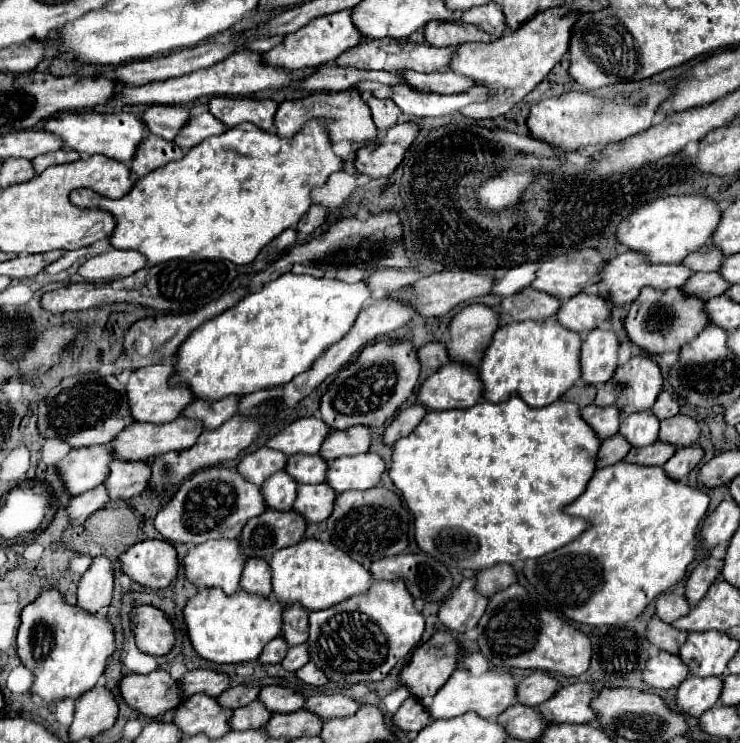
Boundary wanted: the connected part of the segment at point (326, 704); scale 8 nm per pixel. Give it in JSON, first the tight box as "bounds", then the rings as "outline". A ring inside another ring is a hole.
{"bounds":[306,695,360,719],"outline":[[[312,695],[306,701],[306,709],[320,715],[322,719],[334,719],[334,717],[348,717],[354,715],[360,709],[360,703],[346,697],[346,695]]]}

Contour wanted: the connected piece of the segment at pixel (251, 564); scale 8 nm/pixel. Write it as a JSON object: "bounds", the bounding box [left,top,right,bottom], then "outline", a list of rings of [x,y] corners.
{"bounds":[240,559,272,595],"outline":[[[248,559],[244,567],[244,577],[240,579],[240,585],[248,593],[260,593],[270,595],[272,593],[272,571],[266,559]]]}

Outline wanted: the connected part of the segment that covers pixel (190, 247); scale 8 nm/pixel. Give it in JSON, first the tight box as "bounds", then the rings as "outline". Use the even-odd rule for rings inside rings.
{"bounds":[70,121,342,265],"outline":[[[308,121],[290,139],[280,139],[272,133],[260,133],[256,125],[240,123],[232,129],[226,129],[218,137],[208,137],[200,145],[192,147],[182,159],[170,161],[164,167],[158,167],[156,171],[138,179],[134,187],[120,199],[100,197],[92,189],[76,189],[70,193],[70,201],[76,207],[108,211],[116,221],[108,243],[114,249],[140,251],[148,265],[192,255],[206,259],[228,259],[230,263],[246,265],[254,261],[264,245],[300,221],[300,217],[312,205],[310,189],[324,185],[328,175],[340,169],[342,159],[334,155],[322,121]]]}

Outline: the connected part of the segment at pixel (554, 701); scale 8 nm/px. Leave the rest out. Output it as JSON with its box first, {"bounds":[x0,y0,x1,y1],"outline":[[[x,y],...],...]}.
{"bounds":[538,683,600,723],"outline":[[[596,683],[566,685],[538,709],[550,723],[590,723],[596,719],[590,703],[598,697],[598,693],[600,685]]]}

